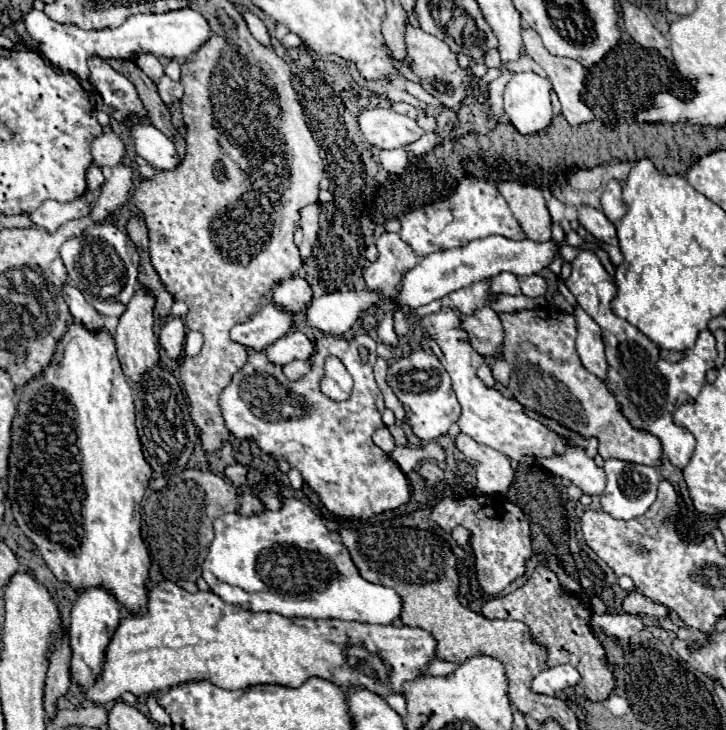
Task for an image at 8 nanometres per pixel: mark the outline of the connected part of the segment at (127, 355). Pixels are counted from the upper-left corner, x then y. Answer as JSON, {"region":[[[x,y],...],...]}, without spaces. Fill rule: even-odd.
{"region":[[[138,288],[132,296],[132,300],[126,304],[126,310],[124,314],[120,316],[120,322],[118,322],[118,328],[116,328],[116,336],[114,336],[114,342],[116,342],[116,348],[118,348],[118,360],[122,364],[122,370],[124,374],[128,376],[130,382],[136,382],[140,380],[140,376],[148,370],[148,368],[154,368],[158,364],[158,340],[154,336],[154,316],[152,316],[152,310],[154,310],[154,304],[156,304],[156,298],[154,294],[148,290],[148,288]]]}

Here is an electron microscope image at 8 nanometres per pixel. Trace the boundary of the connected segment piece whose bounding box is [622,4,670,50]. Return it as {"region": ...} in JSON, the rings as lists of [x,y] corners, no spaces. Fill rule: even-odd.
{"region":[[[622,4],[622,18],[624,18],[624,26],[626,32],[632,36],[632,40],[644,48],[652,48],[652,50],[664,50],[668,48],[668,38],[662,36],[652,22],[648,20],[648,16],[634,8],[632,4]]]}

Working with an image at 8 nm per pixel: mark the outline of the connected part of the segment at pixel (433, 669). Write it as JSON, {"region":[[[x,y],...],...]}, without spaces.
{"region":[[[434,660],[434,662],[430,662],[430,664],[424,666],[422,674],[428,674],[428,676],[448,676],[452,670],[456,670],[456,666],[452,662]]]}

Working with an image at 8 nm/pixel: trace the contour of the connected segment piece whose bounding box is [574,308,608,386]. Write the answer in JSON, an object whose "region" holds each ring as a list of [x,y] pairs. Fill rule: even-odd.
{"region":[[[574,310],[576,322],[578,322],[578,338],[576,338],[576,350],[580,354],[580,360],[588,372],[598,376],[608,386],[608,360],[604,354],[604,342],[600,336],[600,326],[582,310]]]}

